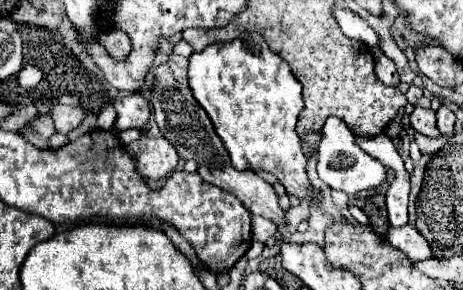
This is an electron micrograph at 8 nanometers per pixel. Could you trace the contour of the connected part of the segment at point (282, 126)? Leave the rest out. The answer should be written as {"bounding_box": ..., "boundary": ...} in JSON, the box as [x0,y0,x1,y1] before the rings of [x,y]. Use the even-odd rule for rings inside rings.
{"bounding_box":[188,33,320,201],"boundary":[[[246,33],[242,35],[242,39],[234,39],[230,43],[216,43],[200,53],[192,53],[188,67],[188,83],[196,101],[206,109],[208,117],[212,119],[214,129],[220,135],[234,169],[268,171],[278,177],[278,181],[286,187],[288,195],[310,201],[320,199],[320,191],[310,183],[306,175],[306,157],[300,149],[300,137],[296,135],[296,121],[304,109],[302,85],[292,75],[288,63],[274,55],[260,35]]]}

